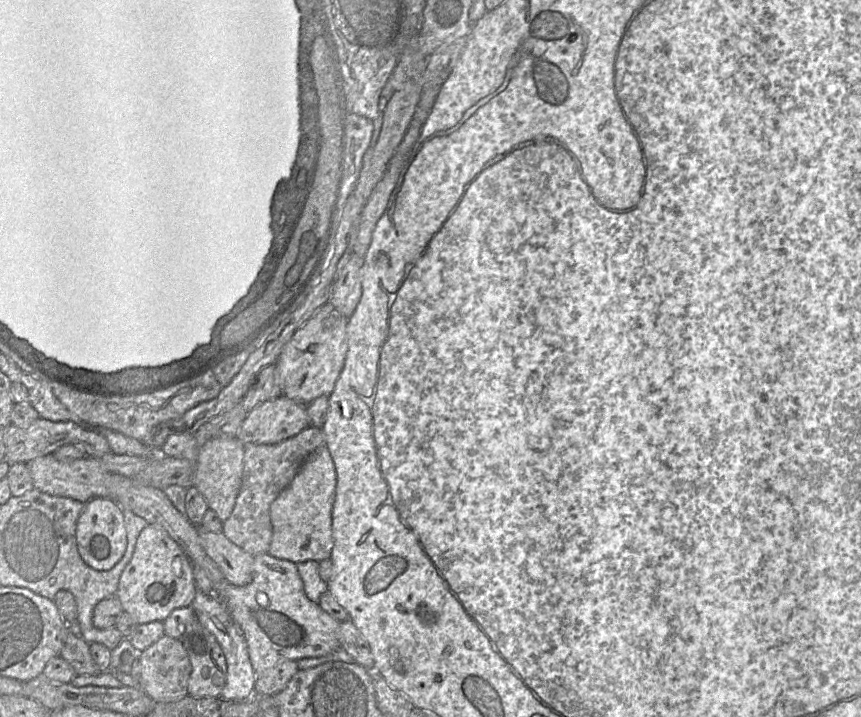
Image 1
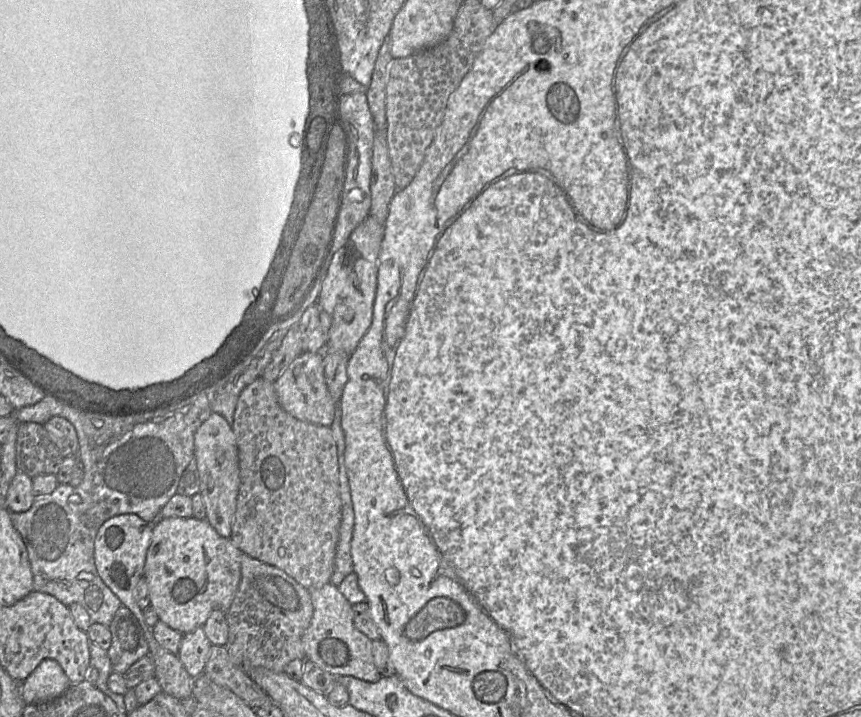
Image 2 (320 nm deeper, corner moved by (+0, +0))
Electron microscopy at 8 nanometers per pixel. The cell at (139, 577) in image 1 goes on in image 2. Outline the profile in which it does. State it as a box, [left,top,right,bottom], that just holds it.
[143,518,241,634]

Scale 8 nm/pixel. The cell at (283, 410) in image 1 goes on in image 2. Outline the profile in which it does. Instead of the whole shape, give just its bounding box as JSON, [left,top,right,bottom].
[273,352,337,427]

